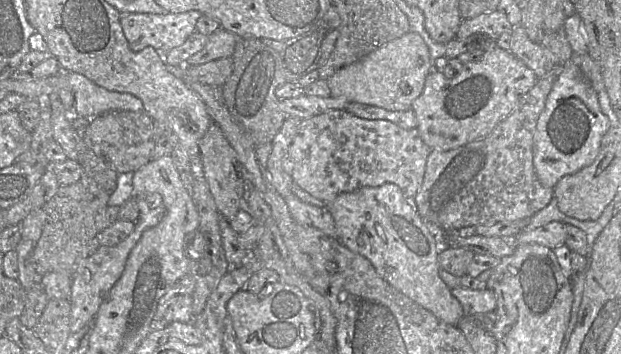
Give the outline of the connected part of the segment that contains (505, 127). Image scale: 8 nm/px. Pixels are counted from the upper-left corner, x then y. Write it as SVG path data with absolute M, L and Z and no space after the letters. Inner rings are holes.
M549 73L542 78L538 78L535 85L523 96L518 106L513 112L501 121L486 137L474 142L467 143L463 146L450 150L431 150L427 157L426 167L422 184L413 198L414 207L418 215L426 224L435 224L441 227L445 232L458 232L460 236L473 235L473 229L477 226L486 224L495 224L498 222L512 222L519 219L529 219L535 213L546 207L553 199L553 189L543 185L534 170L533 166L533 136L537 119L545 107L545 101L552 89L552 86L557 78L556 73Z

